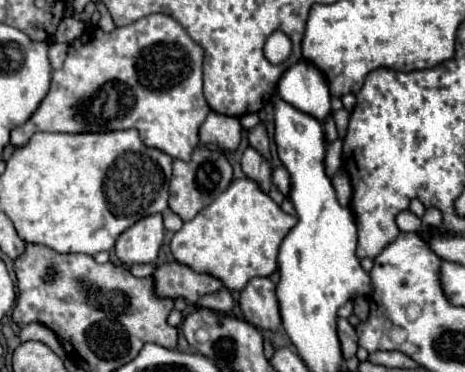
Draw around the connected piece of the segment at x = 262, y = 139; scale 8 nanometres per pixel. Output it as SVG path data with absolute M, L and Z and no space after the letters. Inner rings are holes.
M258 123L256 127L248 129L248 141L254 149L258 149L266 159L270 159L270 153L268 153L268 135L266 135L266 129L264 129L264 123Z

